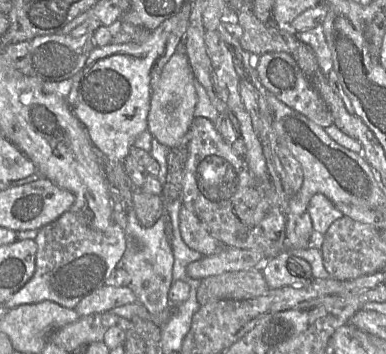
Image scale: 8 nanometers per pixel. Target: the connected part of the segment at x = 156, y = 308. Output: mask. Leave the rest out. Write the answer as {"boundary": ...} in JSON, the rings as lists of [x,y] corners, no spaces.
{"boundary":[[[132,200],[127,213],[127,224],[124,229],[126,249],[123,254],[123,269],[130,277],[129,287],[136,295],[137,301],[164,324],[169,319],[169,307],[171,303],[168,293],[172,285],[174,257],[169,238],[166,234],[164,219],[158,219],[149,228],[143,227],[136,218],[132,207]]]}

